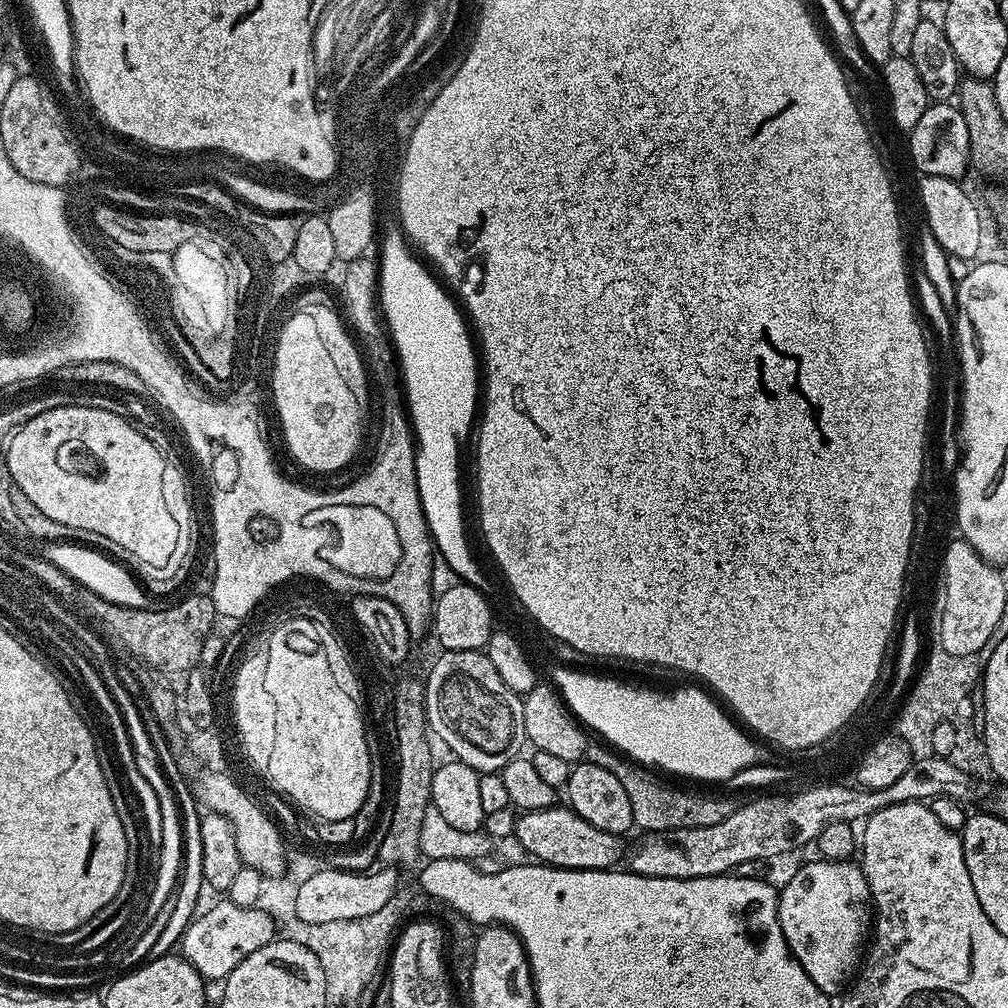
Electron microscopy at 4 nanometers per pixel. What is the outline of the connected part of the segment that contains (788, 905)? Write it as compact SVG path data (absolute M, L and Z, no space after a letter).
M815 859L802 865L785 882L784 889L779 889L778 918L788 951L810 974L814 986L832 998L835 992L843 993L853 983L861 967L870 936L870 897L859 863Z

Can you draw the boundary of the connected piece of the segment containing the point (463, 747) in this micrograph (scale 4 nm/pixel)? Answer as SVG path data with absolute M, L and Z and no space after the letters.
M441 651L439 655L424 685L424 710L431 735L437 741L440 739L455 759L477 772L499 772L526 748L521 693L502 682L483 651Z

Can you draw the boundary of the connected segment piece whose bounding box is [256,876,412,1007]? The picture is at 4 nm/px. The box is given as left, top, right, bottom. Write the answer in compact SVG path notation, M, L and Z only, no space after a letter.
M280 876L263 877L256 906L273 916L279 924L283 939L298 942L299 945L306 946L315 953L326 977L326 994L329 1005L336 1007L352 1003L373 980L383 954L385 957L393 941L395 930L406 918L404 916L412 904L411 898L404 893L404 890L398 890L392 900L374 914L356 920L308 923L300 920L296 914L294 894L290 891L278 892L283 879Z

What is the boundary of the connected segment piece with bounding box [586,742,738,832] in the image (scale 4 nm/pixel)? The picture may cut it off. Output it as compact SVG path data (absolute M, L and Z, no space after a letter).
M600 742L588 745L587 763L602 766L602 770L610 770L610 774L614 774L618 782L622 782L630 797L630 810L634 810L634 825L637 829L644 832L669 832L675 828L714 826L738 806L737 801L727 800L724 796L703 796L700 792L683 792L680 788L671 788L656 777L659 775L655 771L641 766L631 758L625 758L619 751L603 743L596 743Z

